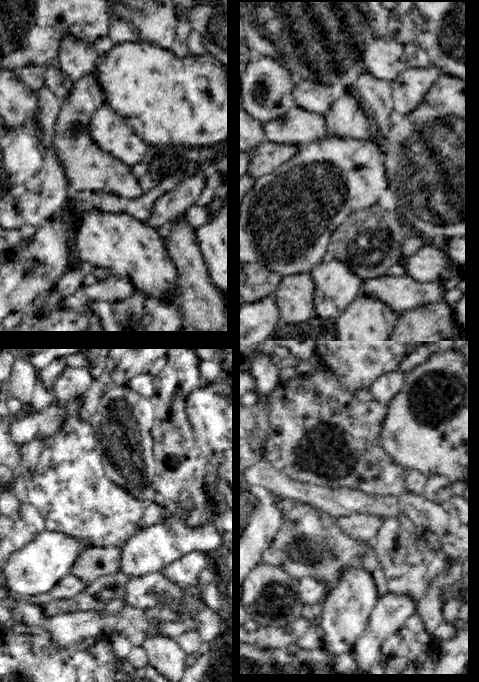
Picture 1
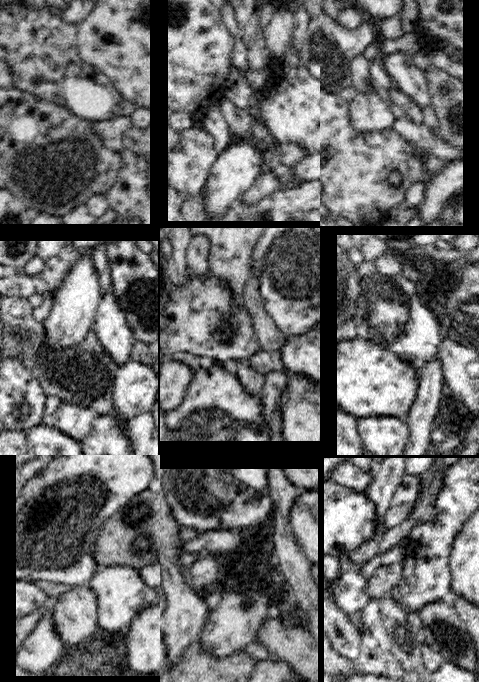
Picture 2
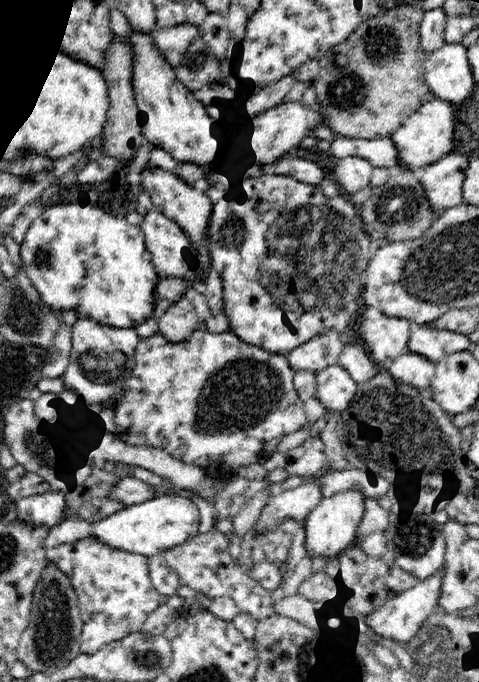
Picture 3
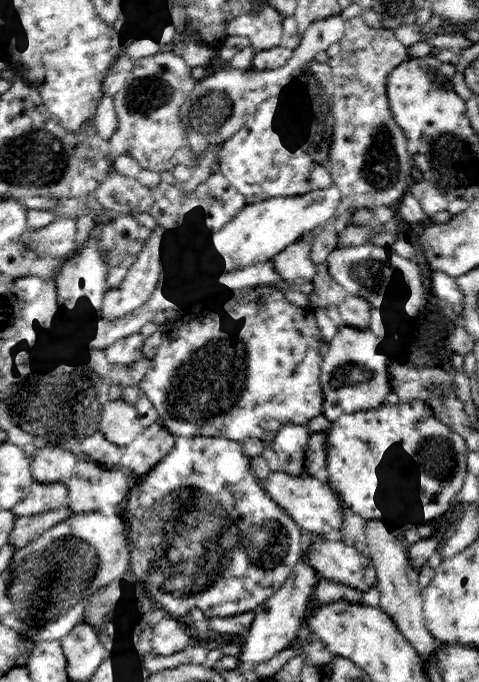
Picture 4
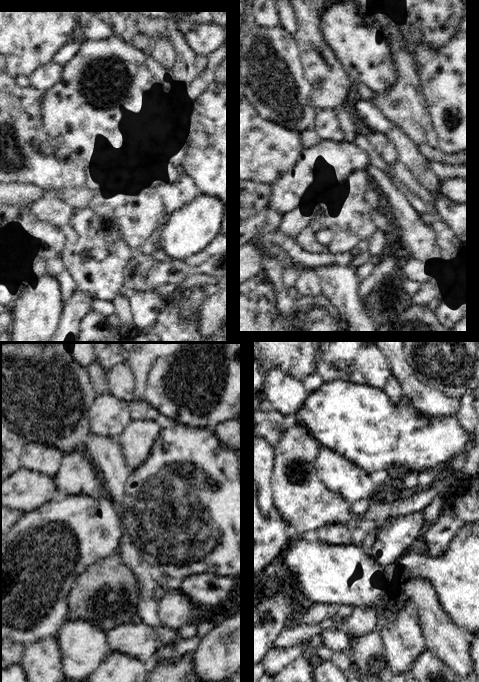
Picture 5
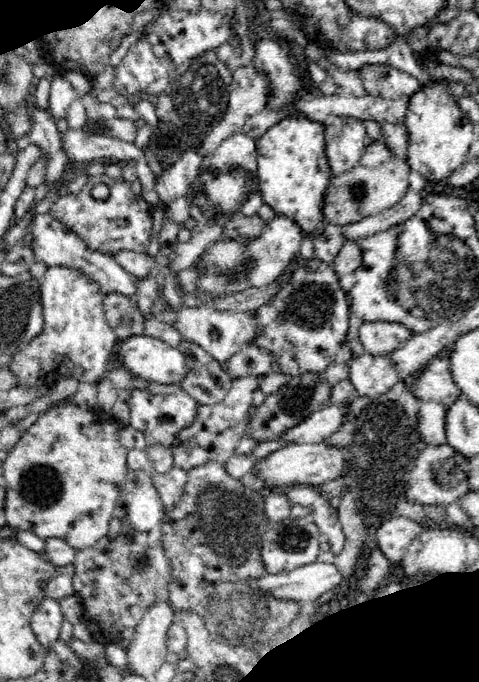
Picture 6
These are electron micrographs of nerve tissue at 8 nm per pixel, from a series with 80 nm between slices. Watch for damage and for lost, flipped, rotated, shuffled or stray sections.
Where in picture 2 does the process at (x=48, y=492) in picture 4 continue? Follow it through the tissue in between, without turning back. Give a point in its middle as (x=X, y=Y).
(x=48, y=450)

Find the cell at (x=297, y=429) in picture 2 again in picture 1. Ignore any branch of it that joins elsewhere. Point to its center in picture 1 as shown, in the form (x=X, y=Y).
(x=87, y=168)

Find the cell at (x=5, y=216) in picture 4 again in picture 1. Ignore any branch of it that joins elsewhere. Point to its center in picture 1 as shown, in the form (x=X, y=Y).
(x=265, y=523)

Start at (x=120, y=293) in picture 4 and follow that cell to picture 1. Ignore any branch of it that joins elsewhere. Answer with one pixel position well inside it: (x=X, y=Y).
(x=390, y=612)

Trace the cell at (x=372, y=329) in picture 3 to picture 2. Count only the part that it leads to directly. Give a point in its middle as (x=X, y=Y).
(x=106, y=440)

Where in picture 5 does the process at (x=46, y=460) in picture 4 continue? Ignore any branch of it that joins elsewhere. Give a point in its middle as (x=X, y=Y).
(x=47, y=460)

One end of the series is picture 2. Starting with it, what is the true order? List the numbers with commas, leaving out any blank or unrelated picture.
2, 6, 5, 1, 3, 4

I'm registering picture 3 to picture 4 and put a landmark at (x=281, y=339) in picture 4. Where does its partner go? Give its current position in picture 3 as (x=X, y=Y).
(x=151, y=420)

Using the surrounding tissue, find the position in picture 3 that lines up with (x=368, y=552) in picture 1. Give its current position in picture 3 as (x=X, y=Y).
(x=310, y=559)

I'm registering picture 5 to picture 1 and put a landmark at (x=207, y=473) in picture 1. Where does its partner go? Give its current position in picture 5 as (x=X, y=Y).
(x=357, y=92)

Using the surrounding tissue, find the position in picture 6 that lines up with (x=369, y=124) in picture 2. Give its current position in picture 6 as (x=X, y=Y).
(x=57, y=239)

